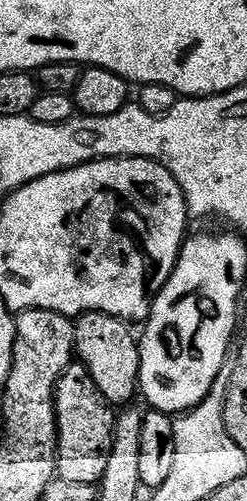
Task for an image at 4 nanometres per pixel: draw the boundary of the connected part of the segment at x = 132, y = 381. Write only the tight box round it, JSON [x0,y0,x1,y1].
[75,313,141,407]

